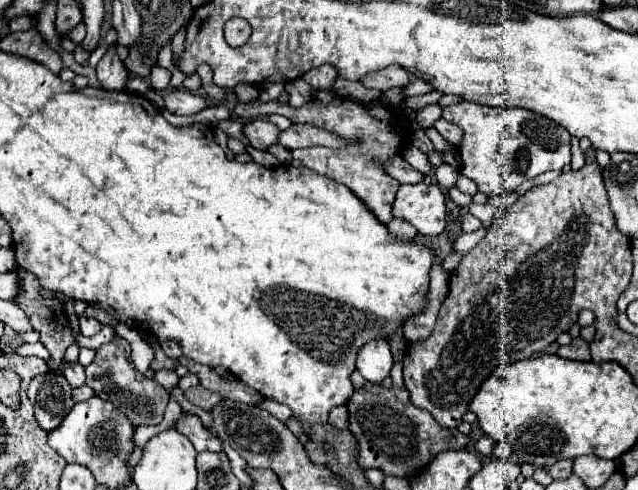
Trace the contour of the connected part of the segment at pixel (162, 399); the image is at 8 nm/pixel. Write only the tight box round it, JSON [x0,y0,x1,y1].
[86,337,168,427]

